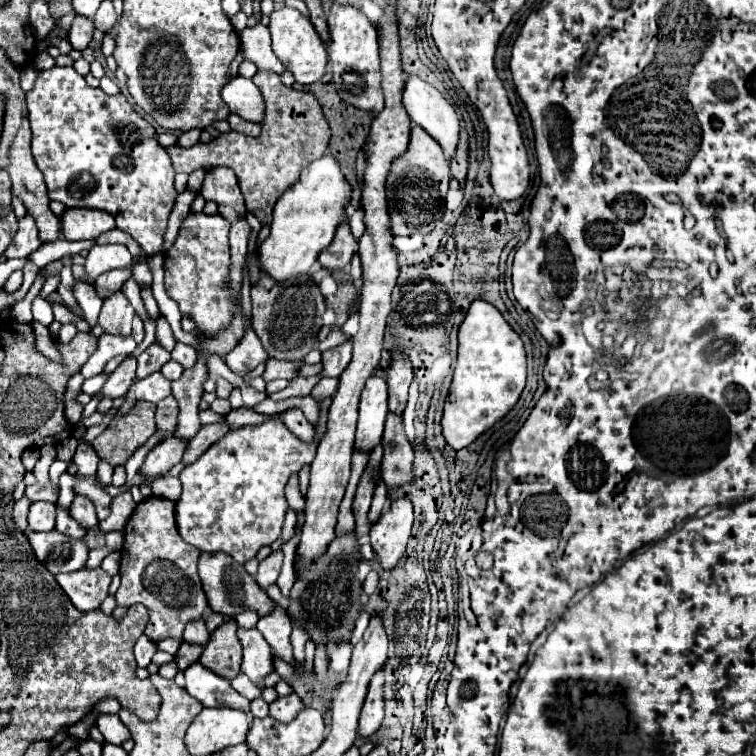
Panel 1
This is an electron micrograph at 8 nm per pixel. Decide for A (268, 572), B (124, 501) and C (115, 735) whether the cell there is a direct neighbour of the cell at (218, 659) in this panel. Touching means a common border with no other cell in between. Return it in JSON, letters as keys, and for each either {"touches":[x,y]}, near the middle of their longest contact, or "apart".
{"A":"apart","B":"apart","C":"apart"}

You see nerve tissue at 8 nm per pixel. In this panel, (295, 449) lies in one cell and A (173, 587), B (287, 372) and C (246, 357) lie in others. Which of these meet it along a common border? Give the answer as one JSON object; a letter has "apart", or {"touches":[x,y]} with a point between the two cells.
{"A":{"touches":[180,533]},"B":"apart","C":"apart"}

